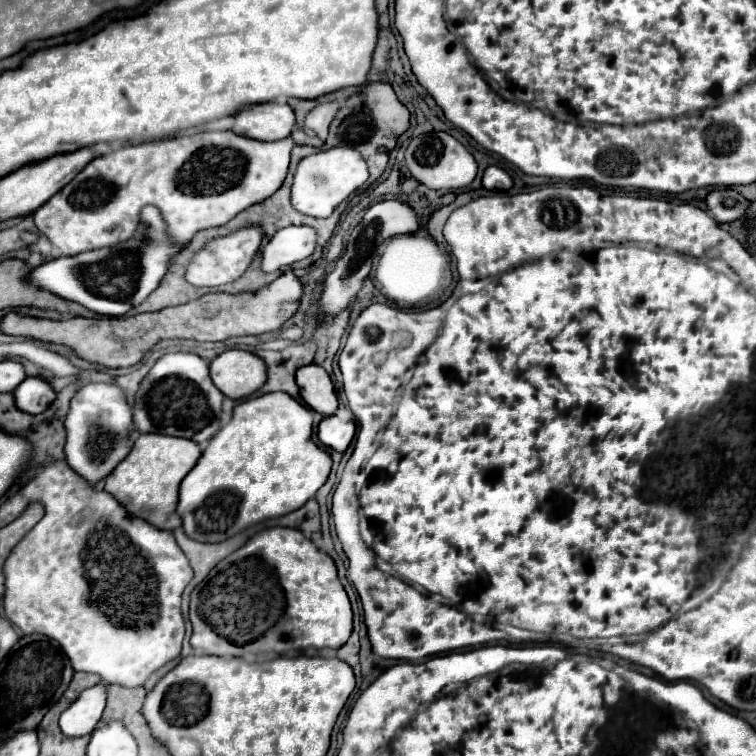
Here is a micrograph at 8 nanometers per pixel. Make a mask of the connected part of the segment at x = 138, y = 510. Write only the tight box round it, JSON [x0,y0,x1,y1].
[106,434,202,530]

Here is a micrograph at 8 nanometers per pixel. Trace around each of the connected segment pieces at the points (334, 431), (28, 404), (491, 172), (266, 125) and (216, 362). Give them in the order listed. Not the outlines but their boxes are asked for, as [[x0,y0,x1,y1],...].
[[318,416,356,452],[14,378,56,414],[482,166,512,192],[234,104,296,140],[210,350,266,400]]

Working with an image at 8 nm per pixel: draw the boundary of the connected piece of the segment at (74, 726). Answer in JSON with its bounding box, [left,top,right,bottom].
[59,686,106,737]

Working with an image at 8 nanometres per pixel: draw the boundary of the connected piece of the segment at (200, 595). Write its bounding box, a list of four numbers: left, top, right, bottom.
[190,528,352,656]

